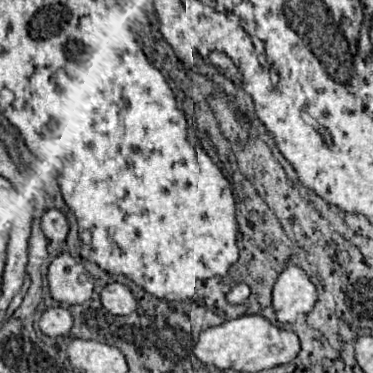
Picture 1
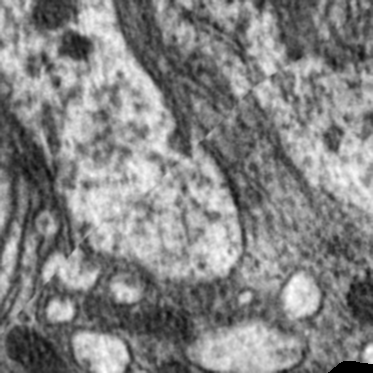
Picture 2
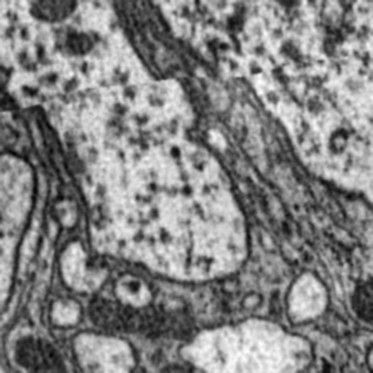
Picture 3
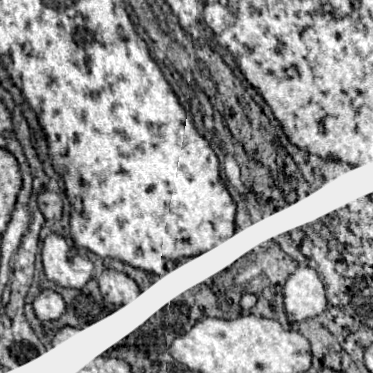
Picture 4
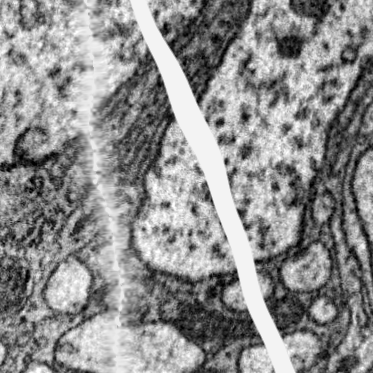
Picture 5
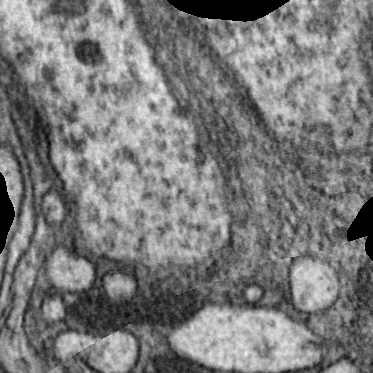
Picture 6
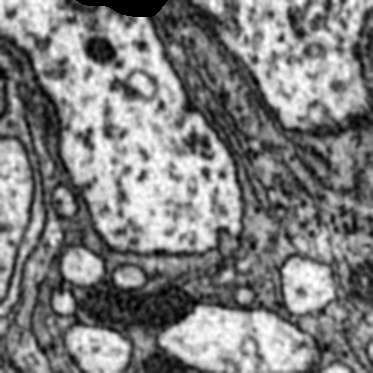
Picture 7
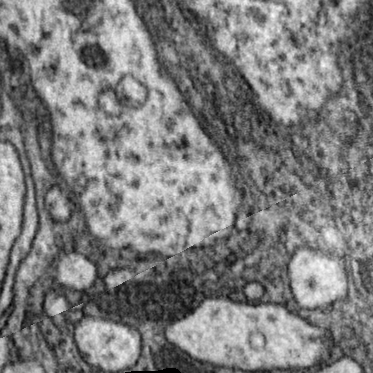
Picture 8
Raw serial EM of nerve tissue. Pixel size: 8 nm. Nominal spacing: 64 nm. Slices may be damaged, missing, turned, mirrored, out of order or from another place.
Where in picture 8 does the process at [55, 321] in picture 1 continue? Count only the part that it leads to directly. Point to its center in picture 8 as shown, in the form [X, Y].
[57, 304]

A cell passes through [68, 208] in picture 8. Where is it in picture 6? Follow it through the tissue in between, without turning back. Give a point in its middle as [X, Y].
[54, 210]

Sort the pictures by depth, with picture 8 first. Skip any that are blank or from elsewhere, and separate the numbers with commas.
8, 7, 6, 5, 4, 3, 2, 1

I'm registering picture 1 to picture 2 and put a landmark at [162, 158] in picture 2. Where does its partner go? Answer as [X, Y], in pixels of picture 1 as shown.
[171, 155]

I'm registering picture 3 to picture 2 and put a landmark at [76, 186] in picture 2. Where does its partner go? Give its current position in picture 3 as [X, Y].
[92, 179]

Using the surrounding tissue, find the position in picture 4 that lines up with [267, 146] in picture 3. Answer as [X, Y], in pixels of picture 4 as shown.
[254, 130]

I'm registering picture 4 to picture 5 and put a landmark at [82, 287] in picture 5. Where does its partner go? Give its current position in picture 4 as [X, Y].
[293, 291]

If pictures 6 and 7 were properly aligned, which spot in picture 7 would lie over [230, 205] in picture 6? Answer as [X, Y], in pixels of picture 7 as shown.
[239, 201]

